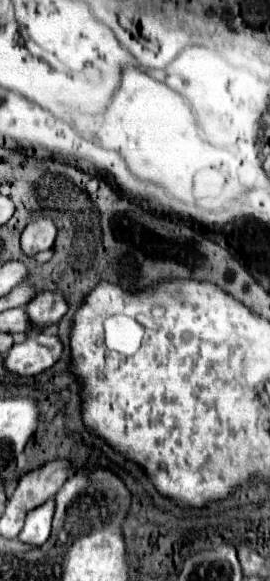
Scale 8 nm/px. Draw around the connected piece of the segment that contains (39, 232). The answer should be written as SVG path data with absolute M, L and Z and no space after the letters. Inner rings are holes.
M37 219L29 223L21 235L21 249L27 257L35 257L41 251L47 251L53 247L57 229L51 219Z

